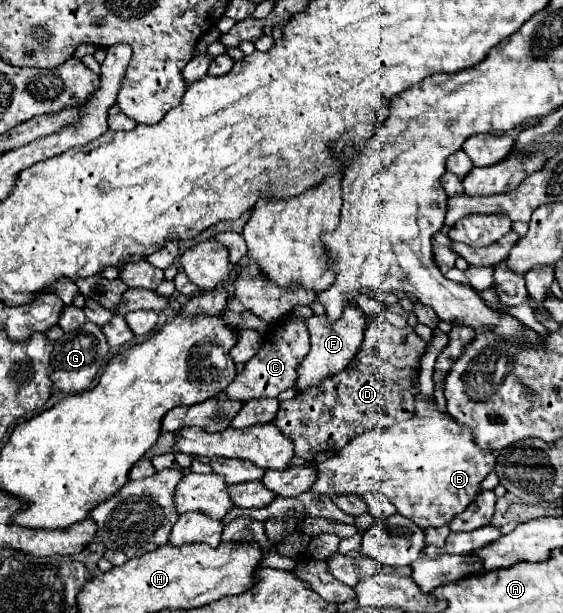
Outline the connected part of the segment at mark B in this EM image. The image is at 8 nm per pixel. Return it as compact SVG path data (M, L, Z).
M416 394L416 416L406 422L382 428L376 426L360 436L354 436L346 448L336 454L334 458L320 462L316 466L318 480L312 486L312 492L318 494L366 494L366 492L380 492L398 508L398 514L416 522L420 528L430 526L444 526L450 524L456 514L460 514L468 504L476 500L482 492L482 480L494 470L496 458L492 452L484 452L476 446L472 430L462 428L448 416L448 412L440 412L436 404L428 402L428 396Z

